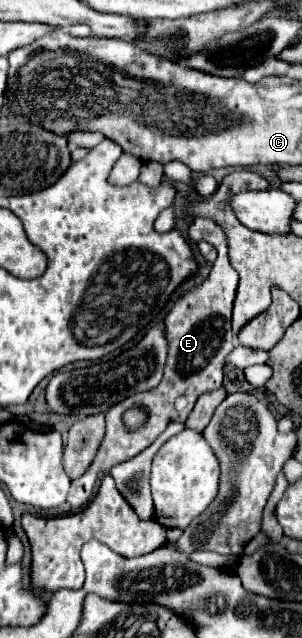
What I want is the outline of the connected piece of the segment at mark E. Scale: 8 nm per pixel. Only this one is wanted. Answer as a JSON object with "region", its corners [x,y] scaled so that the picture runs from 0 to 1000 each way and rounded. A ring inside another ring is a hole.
{"region":[[[675,339],[649,342],[623,357],[623,373],[642,379],[682,376],[715,386],[722,404],[709,411],[709,420],[702,420],[689,439],[675,445],[636,451],[629,458],[616,458],[583,473],[583,480],[563,486],[563,492],[543,498],[543,517],[550,517],[550,533],[556,533],[556,564],[543,574],[536,599],[510,611],[430,621],[351,646],[351,683],[338,690],[338,699],[331,699],[305,730],[258,752],[238,752],[238,765],[225,771],[225,790],[245,799],[272,799],[291,793],[305,774],[325,765],[331,746],[358,743],[371,730],[384,730],[411,721],[430,721],[450,712],[464,712],[470,705],[483,705],[550,674],[550,668],[576,658],[576,649],[583,649],[583,633],[576,633],[583,624],[596,624],[603,618],[616,621],[629,605],[642,614],[623,618],[623,630],[616,630],[609,643],[589,646],[589,661],[616,661],[616,655],[636,646],[662,618],[735,605],[742,571],[748,571],[742,558],[755,558],[755,552],[768,552],[768,545],[775,545],[762,495],[768,495],[768,473],[775,473],[781,451],[788,451],[788,426],[768,420],[768,414],[755,408],[748,367],[709,345],[689,345]],[[444,636],[470,636],[483,643],[490,658],[477,661],[470,674],[411,671],[404,649]]]}

